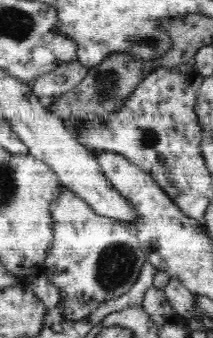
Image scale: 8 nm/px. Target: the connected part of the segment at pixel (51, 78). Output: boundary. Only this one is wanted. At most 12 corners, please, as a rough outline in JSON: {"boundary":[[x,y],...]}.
{"boundary":[[78,60],[37,77],[36,97],[49,101],[75,88],[89,68]]}

